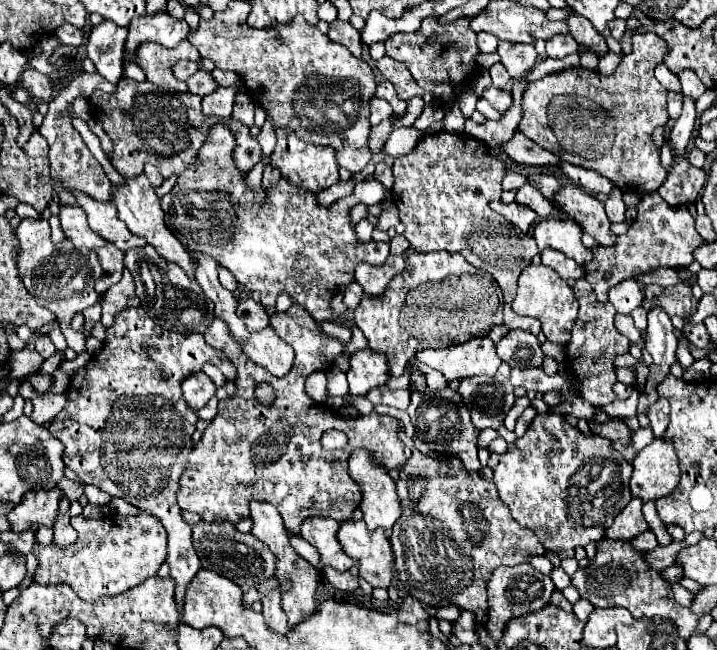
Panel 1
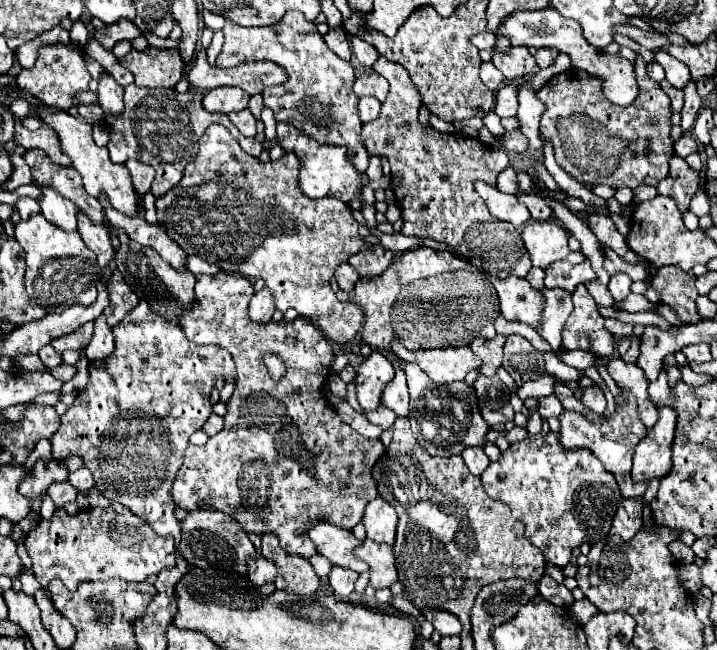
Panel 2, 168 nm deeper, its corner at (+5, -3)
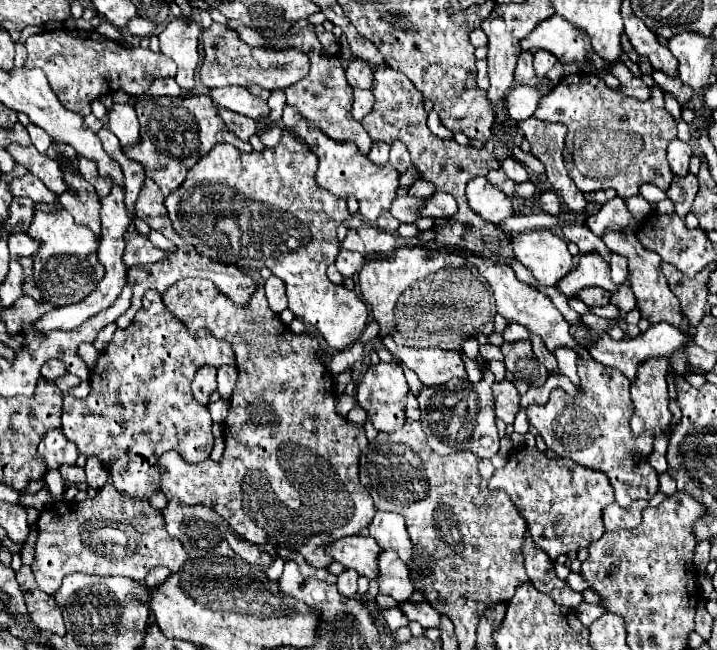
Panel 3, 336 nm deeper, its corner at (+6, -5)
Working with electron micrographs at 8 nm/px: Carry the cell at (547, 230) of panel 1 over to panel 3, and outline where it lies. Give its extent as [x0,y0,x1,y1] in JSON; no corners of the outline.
[513,229,573,285]

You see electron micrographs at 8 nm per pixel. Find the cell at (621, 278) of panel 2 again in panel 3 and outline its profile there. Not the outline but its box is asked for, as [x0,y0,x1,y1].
[611,253,629,287]

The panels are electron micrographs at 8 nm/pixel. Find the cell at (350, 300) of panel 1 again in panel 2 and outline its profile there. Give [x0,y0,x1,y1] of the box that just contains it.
[336,263,358,291]

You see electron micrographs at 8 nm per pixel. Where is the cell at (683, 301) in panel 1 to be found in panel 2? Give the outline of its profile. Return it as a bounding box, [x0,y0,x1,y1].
[614,293,656,313]

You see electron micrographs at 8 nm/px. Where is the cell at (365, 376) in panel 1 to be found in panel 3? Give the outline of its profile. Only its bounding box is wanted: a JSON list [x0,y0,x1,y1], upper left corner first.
[359,361,407,431]

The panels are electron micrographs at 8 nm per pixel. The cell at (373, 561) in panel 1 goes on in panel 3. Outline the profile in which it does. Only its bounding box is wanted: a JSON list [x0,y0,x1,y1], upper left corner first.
[375,551,413,603]

